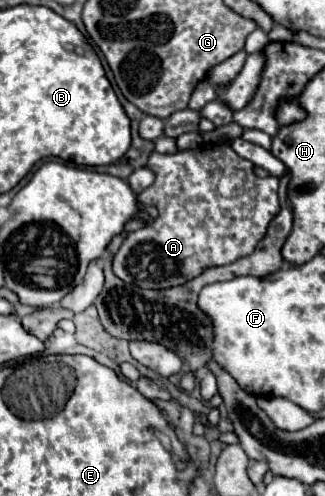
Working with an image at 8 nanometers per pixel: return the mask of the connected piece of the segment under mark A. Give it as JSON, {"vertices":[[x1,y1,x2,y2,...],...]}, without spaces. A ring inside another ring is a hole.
{"vertices":[[227,143,201,145,187,151,177,151,173,155,161,155,153,151,149,155,147,167,155,173,155,183,147,187,143,193,139,193,137,199,143,205,155,205,159,209,159,217,149,227,129,233,123,239,119,251,115,253,113,273,125,283,135,283,137,287,143,289,169,289,175,285,183,285,185,281,201,275,209,267,229,265,239,257,253,253,255,245,265,237,271,219,279,213,279,199,277,199,279,179,273,175,257,177,253,171,255,165,241,159],[225,175,239,175,239,179,243,181,241,195,223,197,217,191,217,185]]}

